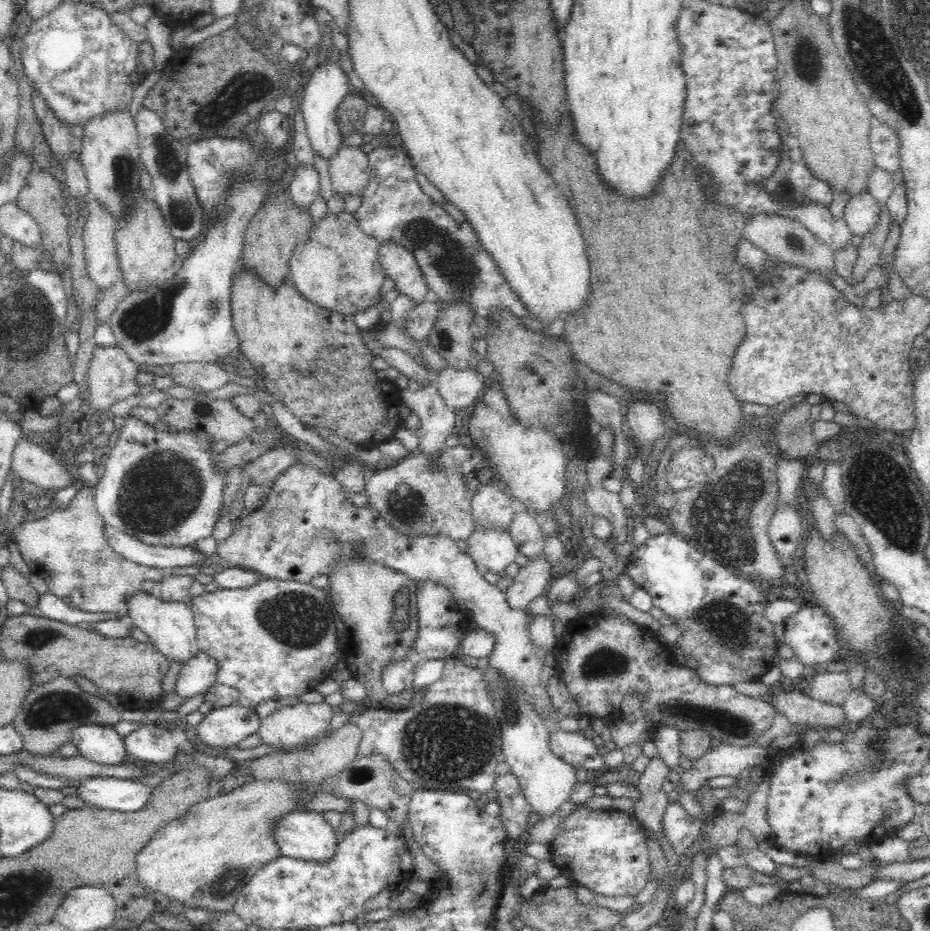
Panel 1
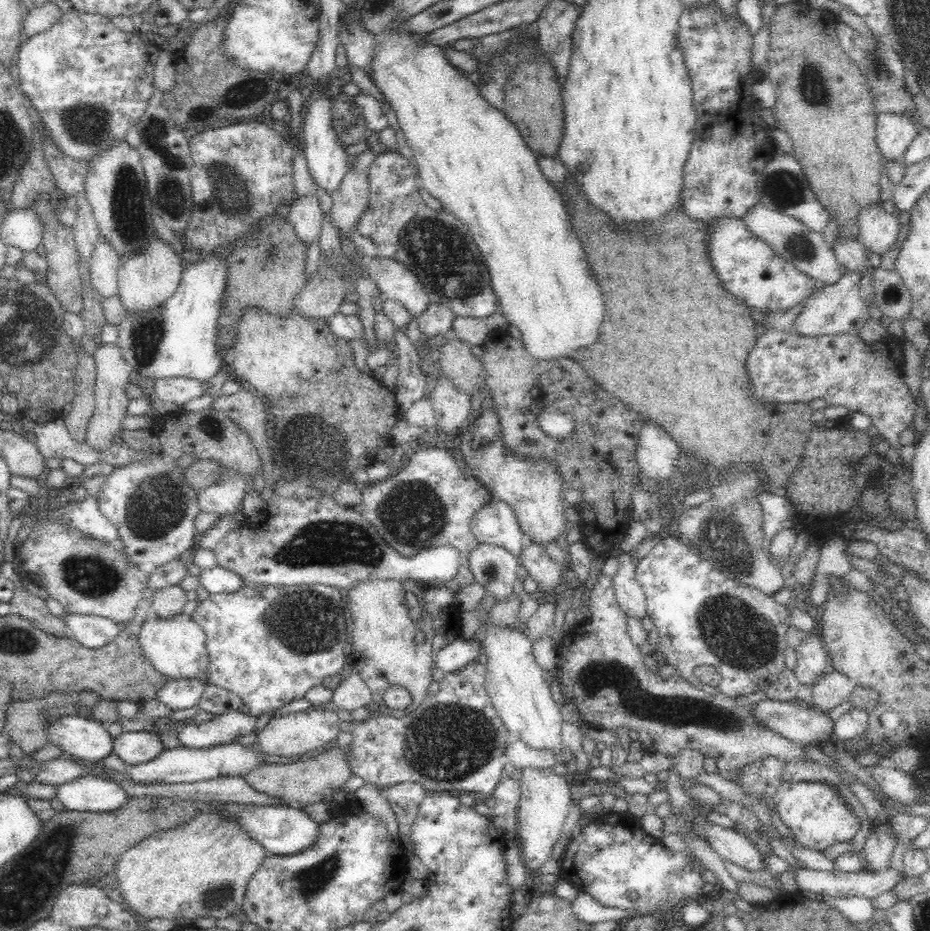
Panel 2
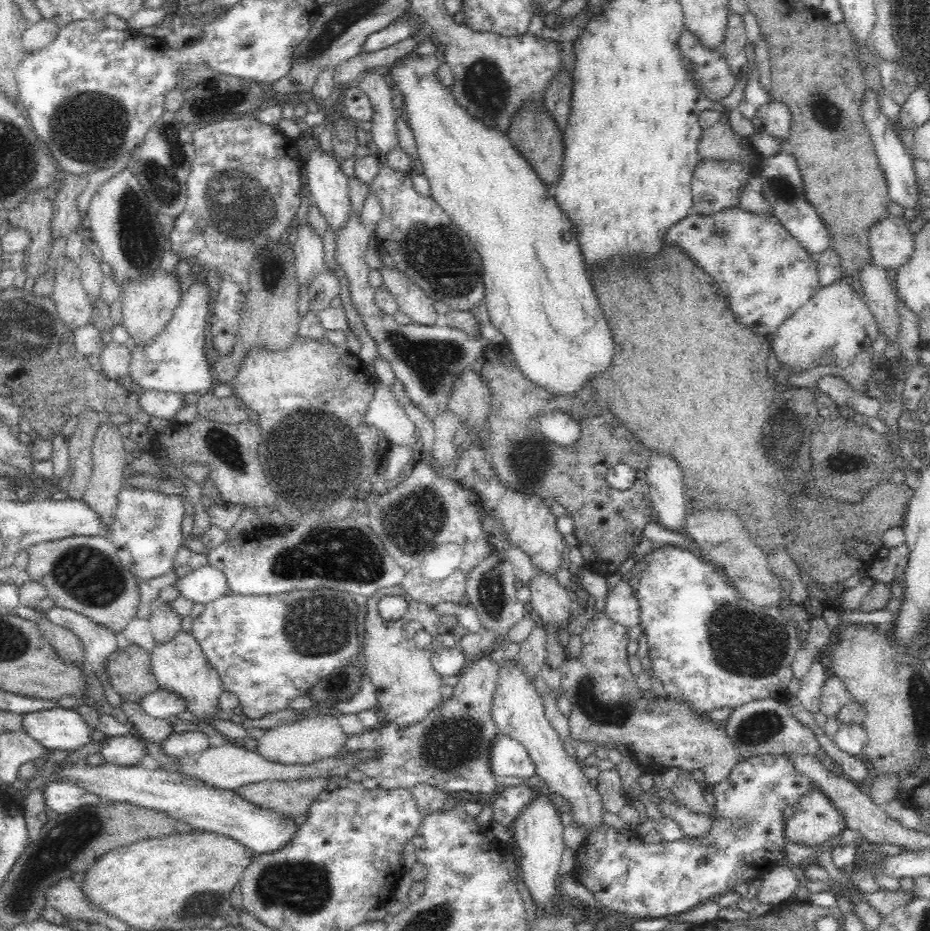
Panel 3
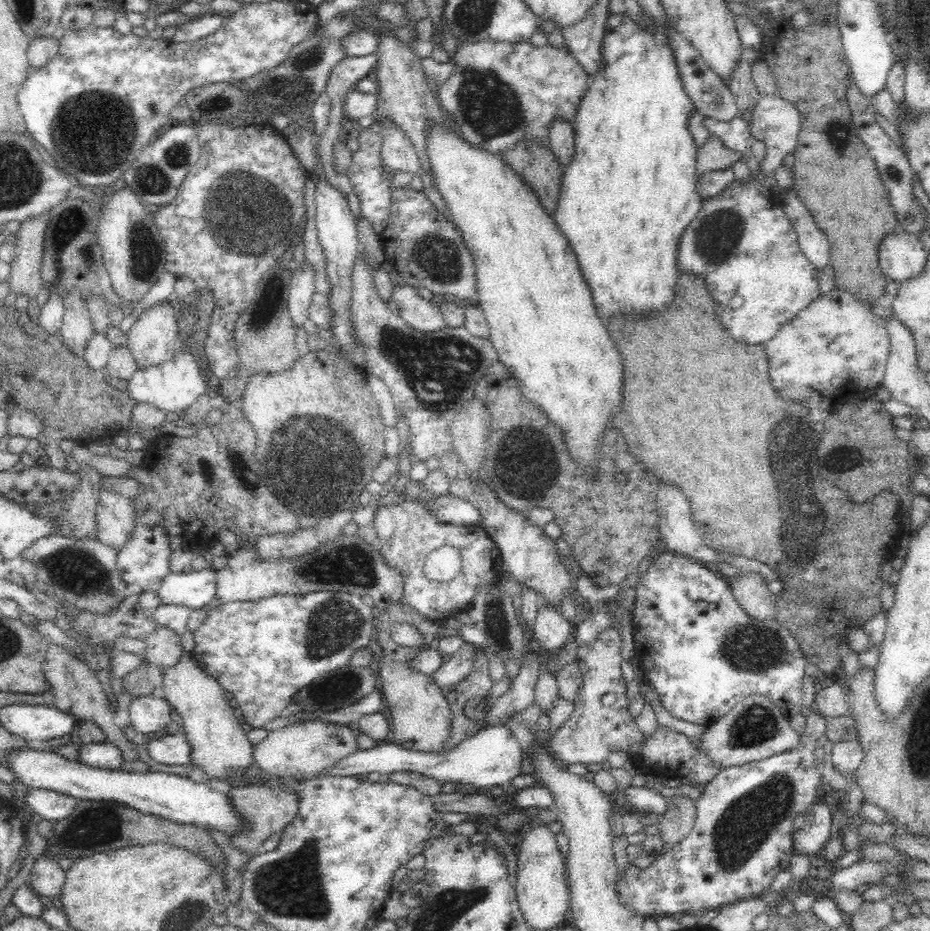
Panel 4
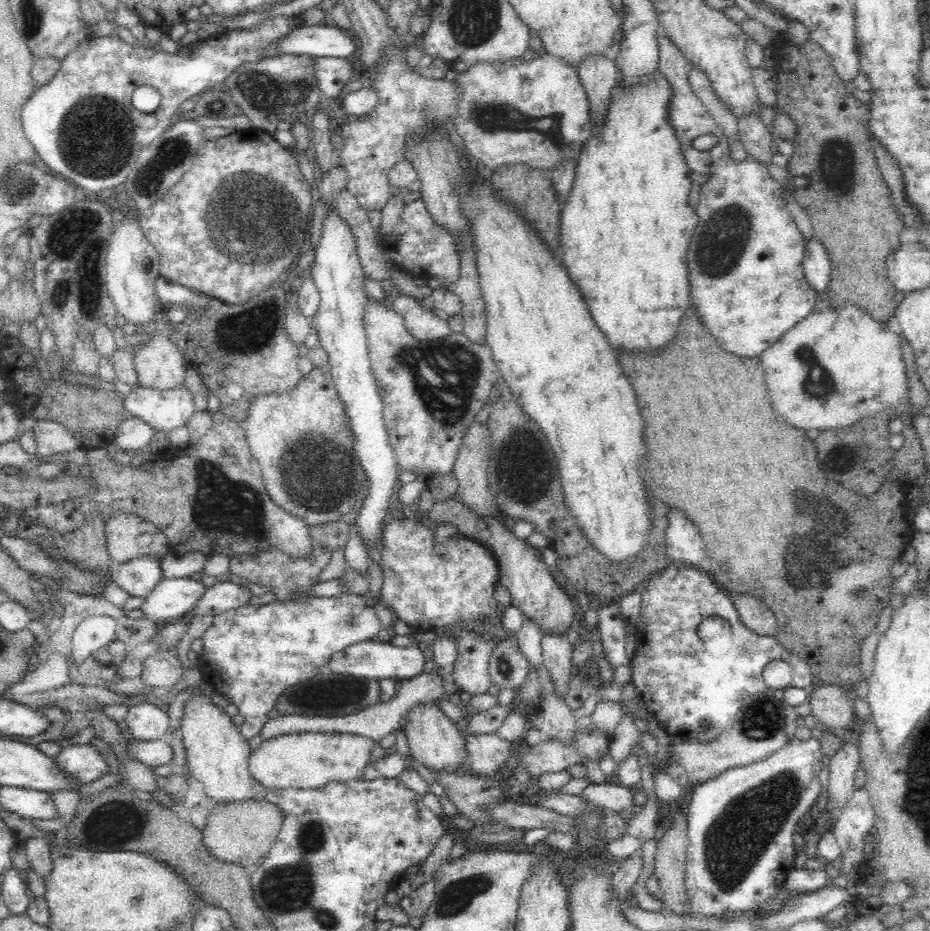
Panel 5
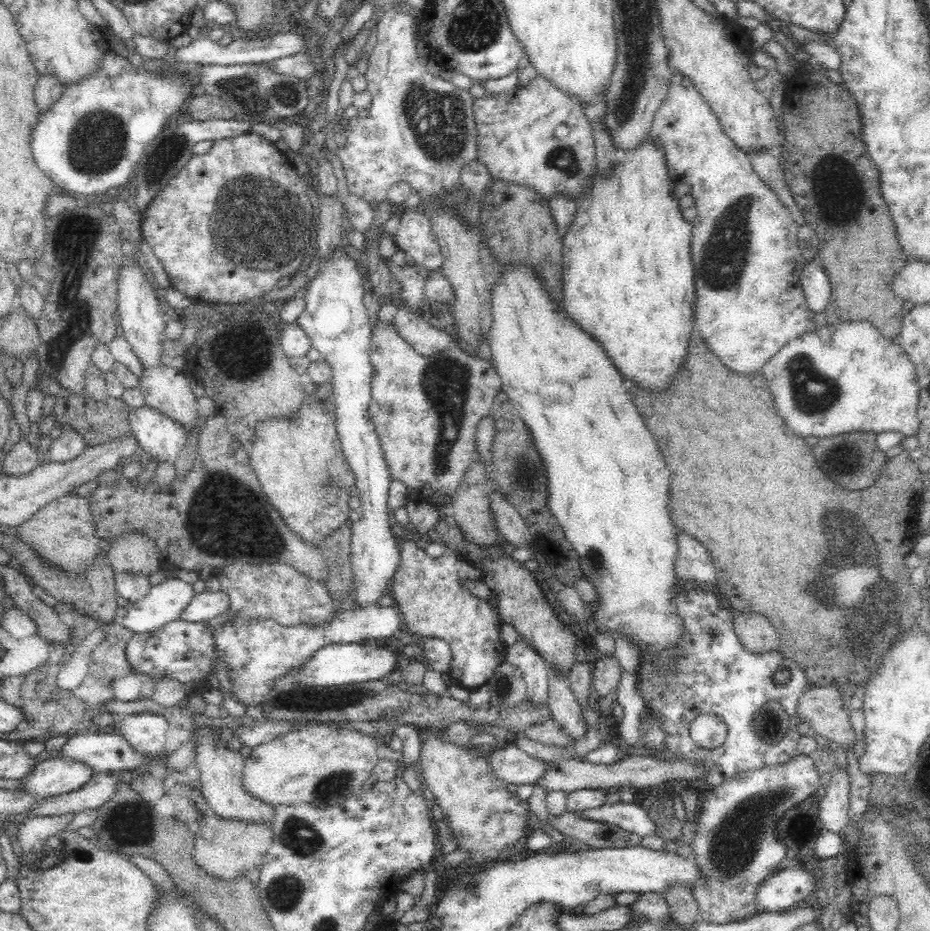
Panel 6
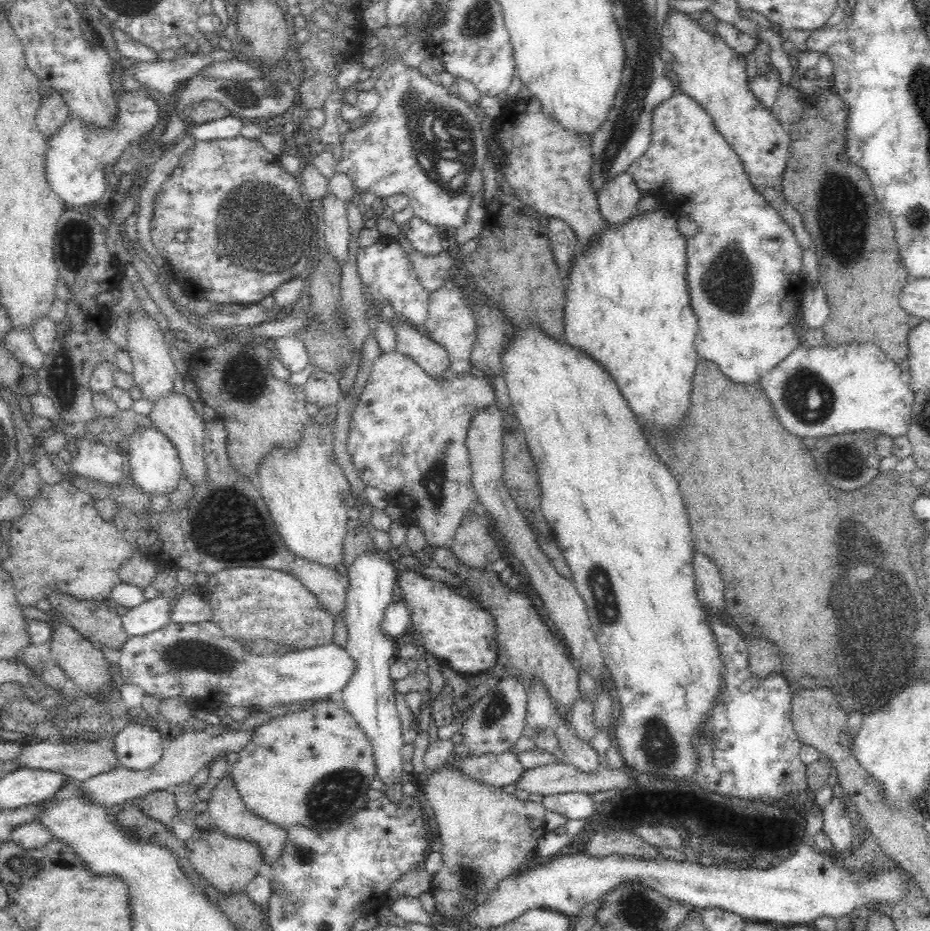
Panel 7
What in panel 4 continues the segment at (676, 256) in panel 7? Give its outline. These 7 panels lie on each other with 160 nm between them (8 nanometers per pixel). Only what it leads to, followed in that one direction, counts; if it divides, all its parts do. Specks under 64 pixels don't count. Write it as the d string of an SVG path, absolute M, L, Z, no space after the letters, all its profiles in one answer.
M611 14L606 19L603 30L602 59L604 59L604 68L599 70L589 80L588 90L583 101L580 101L579 109L573 120L575 132L575 153L573 161L569 167L565 168L565 173L561 178L560 196L556 212L553 214L554 222L560 233L568 239L568 244L572 247L574 255L584 280L592 293L594 308L599 317L603 320L610 316L618 314L656 314L662 308L666 308L674 294L676 294L676 252L679 249L679 240L687 226L696 218L701 209L701 197L696 190L696 168L697 148L690 131L688 131L688 116L695 109L690 97L686 94L682 86L677 63L673 51L668 45L666 31L656 27L656 23L648 18L649 31L636 25L632 18L624 14Z

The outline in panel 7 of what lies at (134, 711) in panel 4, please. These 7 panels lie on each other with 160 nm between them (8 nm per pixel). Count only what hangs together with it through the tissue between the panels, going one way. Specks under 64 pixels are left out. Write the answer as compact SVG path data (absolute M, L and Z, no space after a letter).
M127 724L111 737L118 766L132 771L149 771L162 758L165 742L154 727Z

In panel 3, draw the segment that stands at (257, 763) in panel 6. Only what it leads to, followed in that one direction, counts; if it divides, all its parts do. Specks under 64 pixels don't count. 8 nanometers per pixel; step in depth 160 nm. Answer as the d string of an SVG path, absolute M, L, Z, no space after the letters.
M308 717L290 724L265 729L257 734L257 753L264 759L284 765L310 764L328 757L334 757L346 744L348 735L338 723L338 717Z

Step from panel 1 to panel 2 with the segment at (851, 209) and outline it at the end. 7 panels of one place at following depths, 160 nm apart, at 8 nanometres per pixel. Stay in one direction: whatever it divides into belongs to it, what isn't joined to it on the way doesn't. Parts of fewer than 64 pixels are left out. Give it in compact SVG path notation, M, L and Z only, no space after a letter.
M879 205L862 209L858 217L859 241L874 254L881 258L894 247L902 248L899 241L900 223L897 213L885 212Z

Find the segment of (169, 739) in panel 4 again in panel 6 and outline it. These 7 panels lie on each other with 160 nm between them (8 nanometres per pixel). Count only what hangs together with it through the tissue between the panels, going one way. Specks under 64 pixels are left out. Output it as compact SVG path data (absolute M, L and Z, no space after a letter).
M76 732L59 750L54 751L57 757L72 759L92 767L94 773L132 770L157 757L144 757L136 753L122 735L101 732Z

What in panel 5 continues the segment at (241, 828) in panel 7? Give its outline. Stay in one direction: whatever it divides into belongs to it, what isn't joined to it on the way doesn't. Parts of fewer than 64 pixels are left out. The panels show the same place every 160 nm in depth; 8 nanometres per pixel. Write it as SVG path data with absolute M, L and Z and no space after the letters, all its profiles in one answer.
M198 690L193 699L186 703L185 708L181 729L187 770L198 782L202 782L207 799L214 804L264 800L267 788L254 781L248 768L253 750L248 747L248 741L240 735L224 709L215 706L210 697L200 696Z

